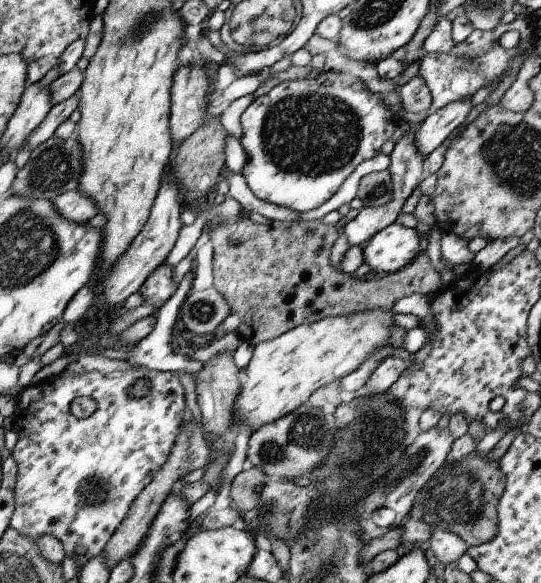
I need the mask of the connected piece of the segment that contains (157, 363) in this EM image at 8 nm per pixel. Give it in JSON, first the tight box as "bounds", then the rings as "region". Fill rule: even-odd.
{"bounds":[123,267,203,374],"region":[[[195,267],[190,270],[184,278],[181,280],[177,290],[167,299],[165,304],[162,304],[155,312],[157,322],[154,326],[153,332],[150,336],[142,339],[139,344],[129,352],[130,358],[123,360],[127,361],[130,366],[137,367],[147,367],[148,369],[155,369],[156,371],[171,371],[178,373],[179,371],[189,371],[195,374],[198,370],[203,368],[203,363],[201,361],[194,361],[189,358],[189,356],[178,355],[171,352],[171,332],[175,322],[177,322],[179,307],[183,304],[185,297],[191,291],[192,281],[195,278]]]}

